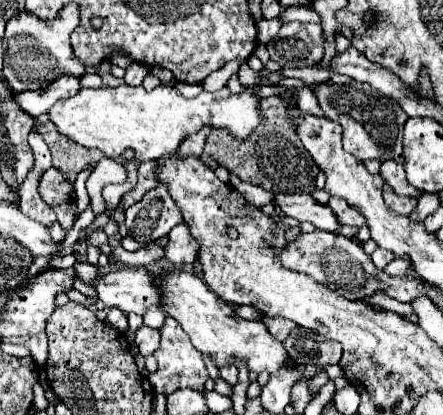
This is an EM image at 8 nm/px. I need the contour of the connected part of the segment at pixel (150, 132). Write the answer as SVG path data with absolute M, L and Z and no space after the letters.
M116 86L116 88L82 88L76 96L58 100L48 116L56 124L56 130L78 142L86 148L98 148L108 158L116 158L126 150L134 150L136 162L128 164L128 177L122 185L108 184L102 195L107 209L115 209L121 197L132 190L137 183L138 164L146 160L156 160L162 154L170 154L178 150L184 138L198 132L204 124L212 128L228 128L234 138L246 138L252 130L262 124L262 116L258 114L258 102L252 94L252 86L242 94L234 96L226 88L218 92L202 92L196 98L184 98L172 86L158 86L152 92L146 92L142 86Z

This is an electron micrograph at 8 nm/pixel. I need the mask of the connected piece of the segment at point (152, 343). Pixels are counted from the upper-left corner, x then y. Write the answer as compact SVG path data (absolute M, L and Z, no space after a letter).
M140 326L136 330L136 338L134 342L138 344L140 348L140 354L142 356L150 356L156 348L158 348L158 342L160 342L160 332L156 328L148 328L148 326Z

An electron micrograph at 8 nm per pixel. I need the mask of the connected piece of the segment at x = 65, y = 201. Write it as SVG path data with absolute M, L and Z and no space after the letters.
M50 168L42 176L38 190L40 190L42 200L56 212L58 222L68 232L74 226L74 220L78 218L76 194L74 194L72 184L66 182L66 178L62 178L62 174L58 170Z

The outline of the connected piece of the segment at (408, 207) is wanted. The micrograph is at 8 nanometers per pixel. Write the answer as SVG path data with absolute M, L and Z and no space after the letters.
M384 186L384 200L386 200L386 204L388 204L394 212L404 214L404 216L412 214L414 208L416 208L416 198L398 196L398 194L394 194L394 192L390 190L390 186Z

